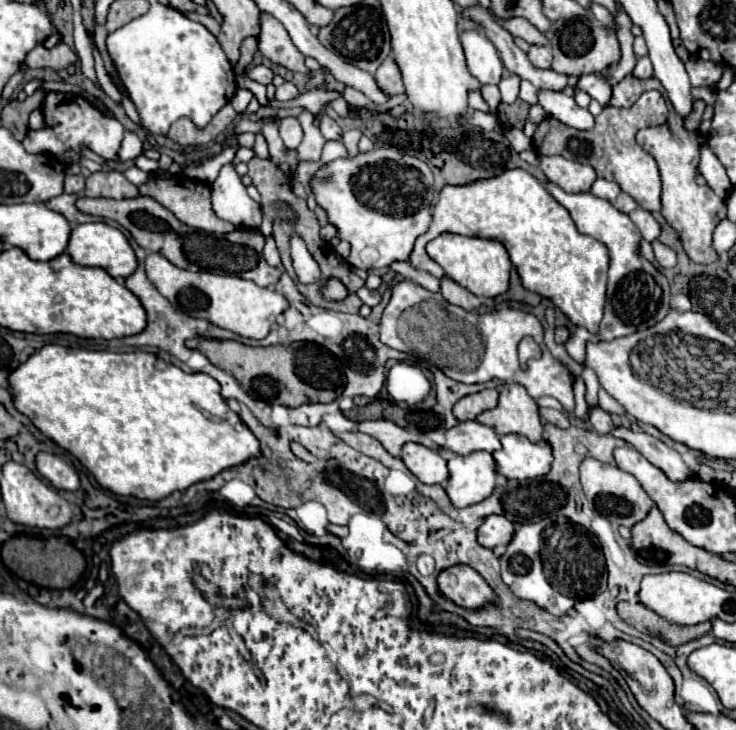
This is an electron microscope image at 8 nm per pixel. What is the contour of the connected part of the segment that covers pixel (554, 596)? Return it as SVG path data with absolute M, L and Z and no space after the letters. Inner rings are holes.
M546 518L518 526L500 558L500 566L502 580L518 598L536 602L554 616L564 616L576 602L600 594L608 580L604 554L596 536L570 520Z

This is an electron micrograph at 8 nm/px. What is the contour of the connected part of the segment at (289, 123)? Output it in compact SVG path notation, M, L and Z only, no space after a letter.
M294 116L282 118L282 122L280 122L280 136L282 136L284 146L288 150L296 148L302 142L302 126L300 126L298 118L294 118Z

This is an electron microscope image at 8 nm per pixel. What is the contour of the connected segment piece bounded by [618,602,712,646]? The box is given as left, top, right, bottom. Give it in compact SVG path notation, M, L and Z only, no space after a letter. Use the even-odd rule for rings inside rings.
M618 602L618 614L624 622L638 628L644 634L654 634L656 638L670 642L672 646L682 646L684 642L696 640L712 630L712 622L702 622L696 626L678 626L658 616L654 610L642 602Z

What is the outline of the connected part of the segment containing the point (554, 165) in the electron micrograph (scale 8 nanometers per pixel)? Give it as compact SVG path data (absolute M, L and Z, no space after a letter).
M538 156L538 166L550 182L558 184L566 192L586 192L596 180L592 166L560 156Z

